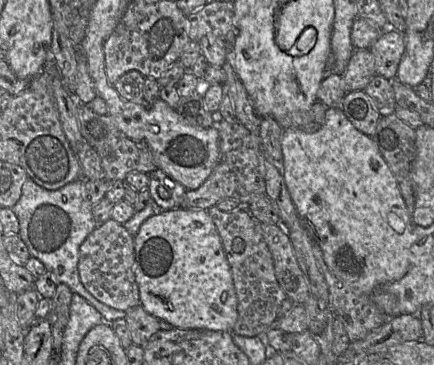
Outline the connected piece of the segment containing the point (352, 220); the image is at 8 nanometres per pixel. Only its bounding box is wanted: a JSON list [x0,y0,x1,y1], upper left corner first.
[281,105,416,295]

